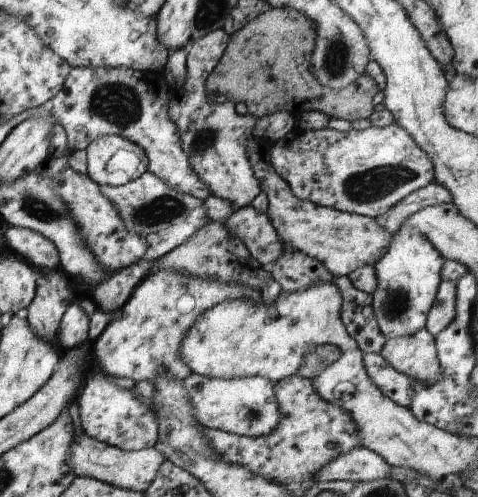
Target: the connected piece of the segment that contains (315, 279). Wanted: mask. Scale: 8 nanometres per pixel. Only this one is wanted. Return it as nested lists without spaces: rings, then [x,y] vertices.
[[[286,248],[285,253],[274,263],[270,272],[284,291],[305,291],[311,286],[332,283],[335,276],[319,260],[298,251]]]

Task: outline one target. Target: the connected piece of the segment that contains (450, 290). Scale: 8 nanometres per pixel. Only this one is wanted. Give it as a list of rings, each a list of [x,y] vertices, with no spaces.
[[[442,281],[439,284],[434,304],[428,311],[425,327],[436,336],[442,332],[456,314],[457,281]]]

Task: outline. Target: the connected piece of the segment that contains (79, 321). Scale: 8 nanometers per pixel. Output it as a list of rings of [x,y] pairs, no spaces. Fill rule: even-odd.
[[[76,303],[70,305],[61,318],[57,340],[67,351],[78,349],[88,341],[89,318]]]

